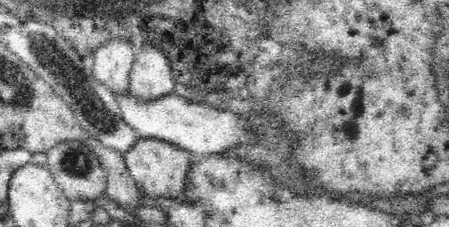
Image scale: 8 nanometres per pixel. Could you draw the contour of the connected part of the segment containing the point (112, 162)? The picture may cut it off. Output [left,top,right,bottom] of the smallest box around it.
[82,136,139,207]

